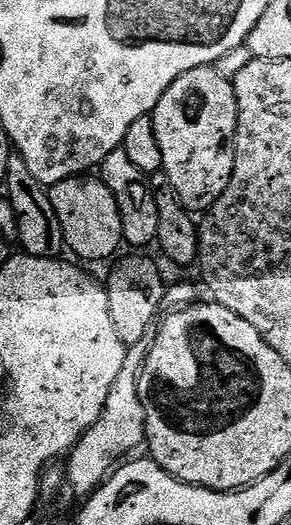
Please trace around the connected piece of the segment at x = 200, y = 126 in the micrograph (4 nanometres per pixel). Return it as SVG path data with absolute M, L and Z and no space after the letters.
M215 66L206 68L195 68L186 74L178 77L172 85L166 90L166 94L162 94L162 98L158 102L158 106L152 111L152 121L154 122L154 134L158 134L158 146L162 150L163 172L168 176L170 186L174 186L176 197L180 199L180 203L193 214L203 214L209 208L214 206L214 202L218 202L218 198L222 198L222 194L226 190L226 186L230 186L230 178L234 170L234 158L236 157L236 123L238 122L238 106L236 105L236 91L232 89L232 81L222 78L222 74L218 74Z

